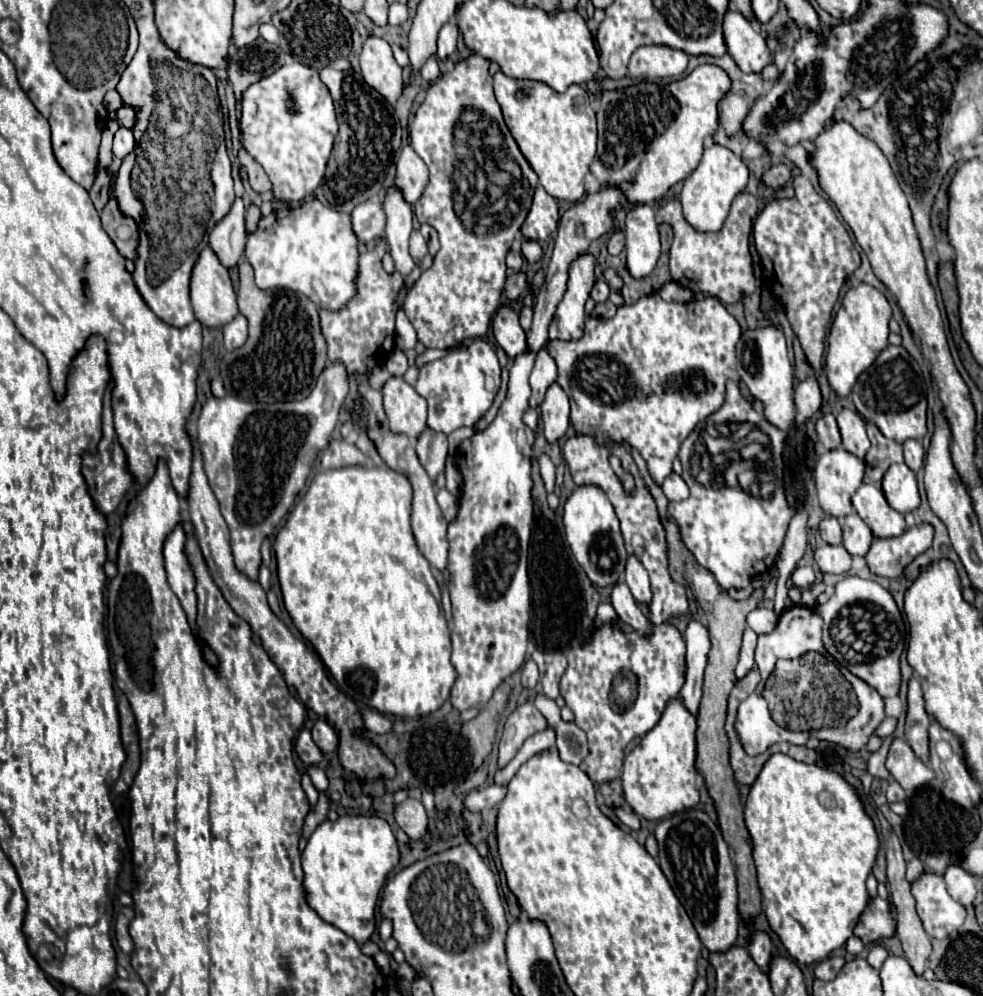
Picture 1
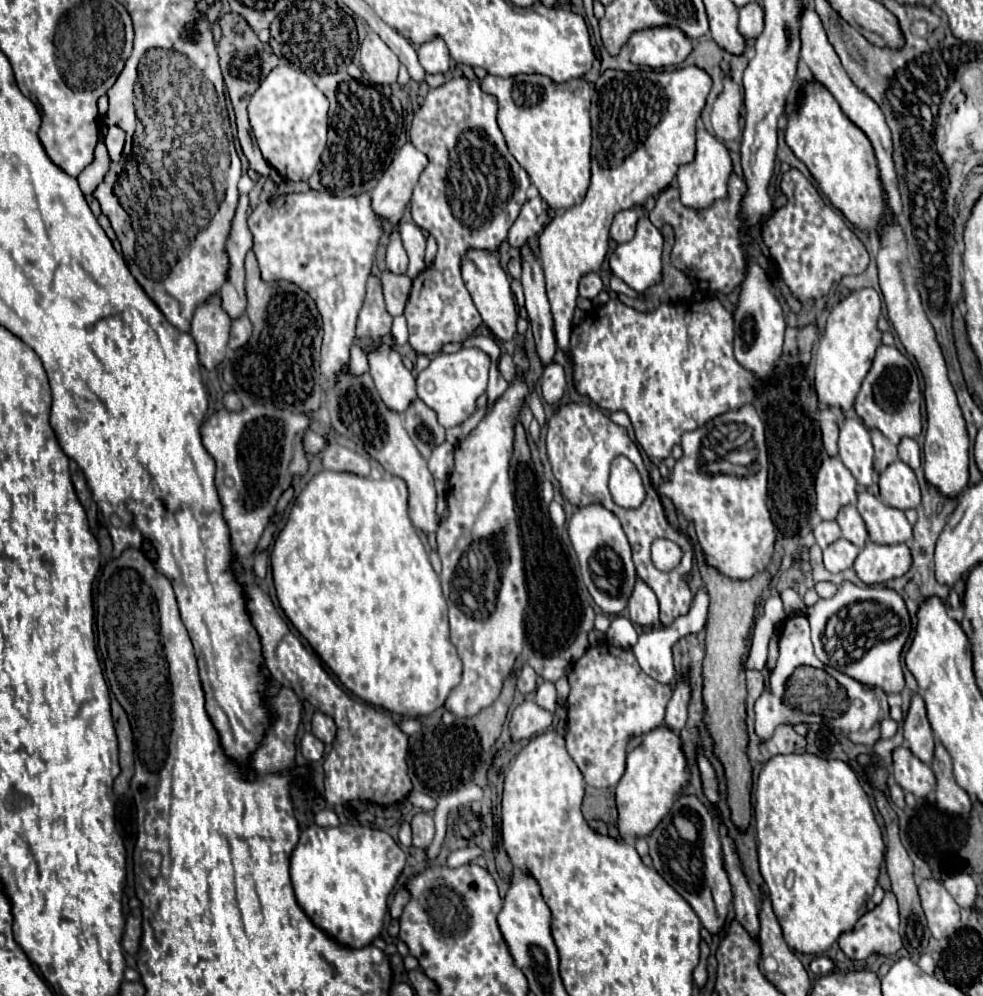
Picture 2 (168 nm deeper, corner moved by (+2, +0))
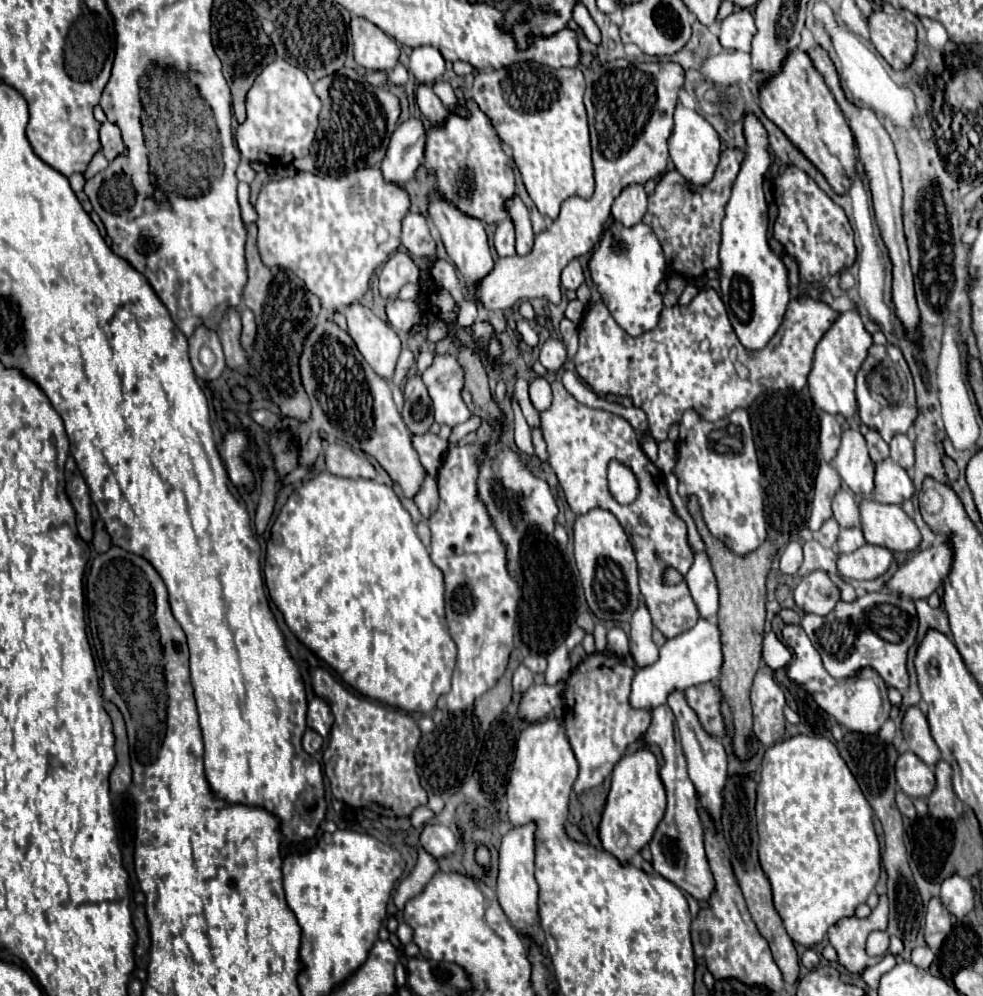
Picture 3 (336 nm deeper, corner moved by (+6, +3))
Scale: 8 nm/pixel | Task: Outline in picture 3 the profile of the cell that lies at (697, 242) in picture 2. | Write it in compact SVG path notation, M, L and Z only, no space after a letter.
M741 149L723 151L719 169L715 171L713 181L705 187L691 187L689 183L671 183L669 179L661 179L657 183L655 193L649 197L649 209L643 217L643 223L655 231L663 247L667 267L671 271L681 273L685 277L699 277L705 271L719 269L721 221L741 161L743 161Z

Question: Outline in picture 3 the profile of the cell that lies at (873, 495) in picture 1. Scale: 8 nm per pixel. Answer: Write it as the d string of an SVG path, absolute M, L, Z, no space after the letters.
M867 497L861 501L859 509L867 543L887 547L893 553L909 553L919 545L921 533L901 505L883 505Z

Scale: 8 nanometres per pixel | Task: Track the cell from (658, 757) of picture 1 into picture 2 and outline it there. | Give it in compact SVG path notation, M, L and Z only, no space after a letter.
M661 726L653 732L645 734L643 742L627 754L627 770L617 782L617 828L621 838L643 838L649 836L655 826L667 816L675 798L685 790L689 784L687 760L681 750L681 738L673 730Z

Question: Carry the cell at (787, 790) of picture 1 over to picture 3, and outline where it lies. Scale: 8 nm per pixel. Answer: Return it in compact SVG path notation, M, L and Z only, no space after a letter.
M813 734L795 735L775 743L765 751L761 761L755 811L759 833L759 863L771 883L775 909L783 919L787 935L795 943L815 947L825 939L831 925L843 917L855 915L855 907L867 901L879 879L881 847L873 829L871 805L867 803L835 745L827 737Z

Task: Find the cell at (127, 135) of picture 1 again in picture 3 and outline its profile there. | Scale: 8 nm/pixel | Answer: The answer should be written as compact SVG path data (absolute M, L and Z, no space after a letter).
M105 121L101 125L101 151L105 153L107 161L113 161L115 157L119 157L125 151L119 127L109 123L109 121Z

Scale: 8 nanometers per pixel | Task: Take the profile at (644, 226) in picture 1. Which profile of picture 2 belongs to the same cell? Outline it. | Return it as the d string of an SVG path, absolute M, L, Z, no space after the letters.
M641 218L633 240L619 244L611 254L609 268L629 288L645 292L661 280L661 250L661 232L649 222L649 218Z

